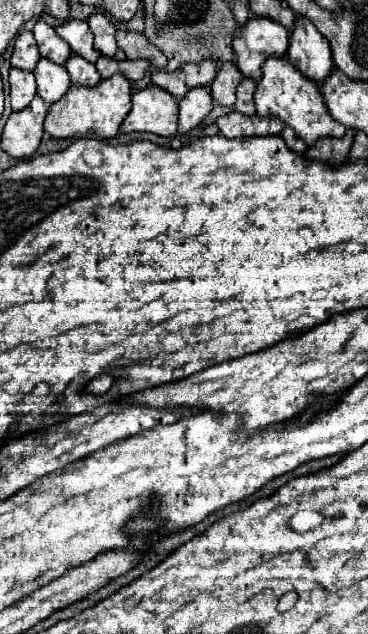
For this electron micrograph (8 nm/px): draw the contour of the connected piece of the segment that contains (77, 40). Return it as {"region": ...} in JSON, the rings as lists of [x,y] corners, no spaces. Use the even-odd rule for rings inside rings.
{"region":[[[69,20],[61,26],[55,28],[55,32],[71,46],[71,50],[79,56],[83,56],[89,62],[97,62],[97,58],[101,56],[99,50],[95,50],[93,46],[93,38],[91,38],[91,30],[87,26],[87,22],[79,22],[79,20]]]}

